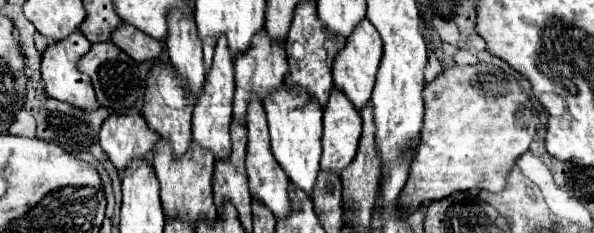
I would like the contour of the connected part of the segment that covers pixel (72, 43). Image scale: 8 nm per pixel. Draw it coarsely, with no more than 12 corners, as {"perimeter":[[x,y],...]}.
{"perimeter":[[73,31],[43,51],[41,75],[53,99],[93,111],[91,79],[77,59],[91,43]]}

